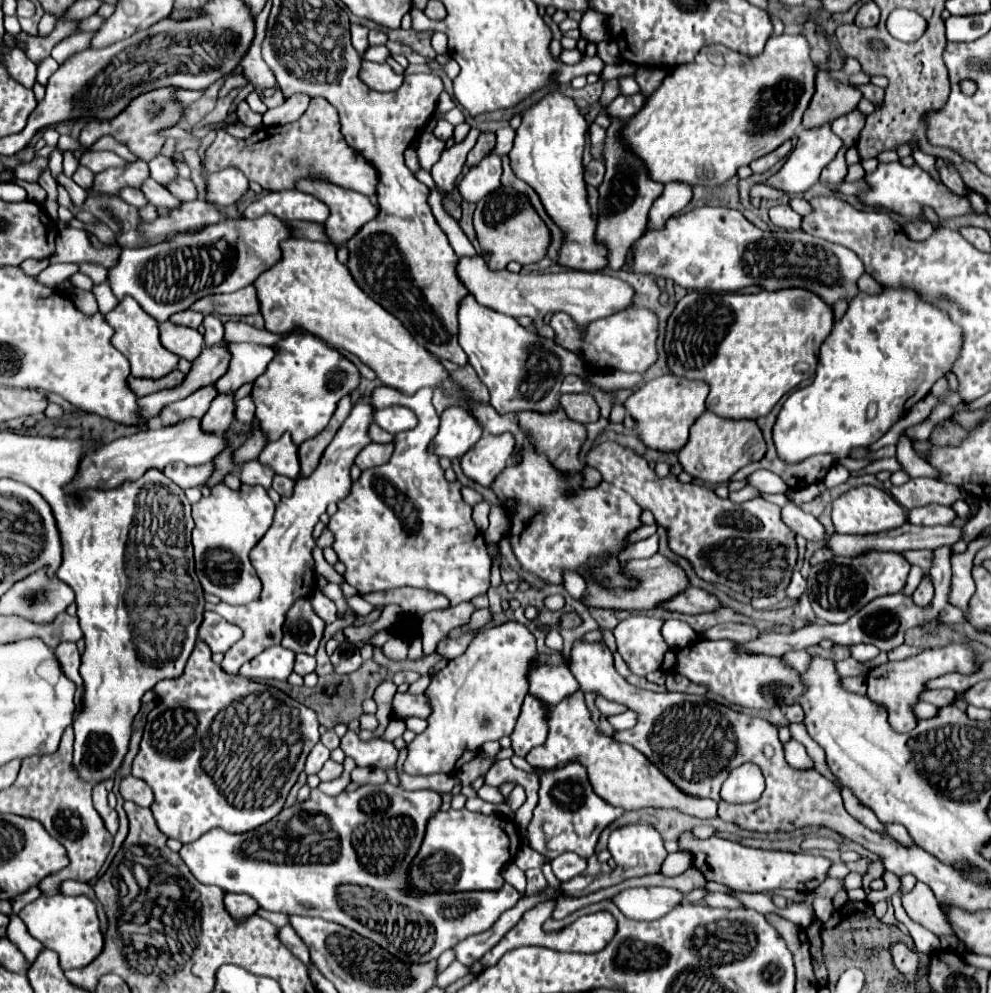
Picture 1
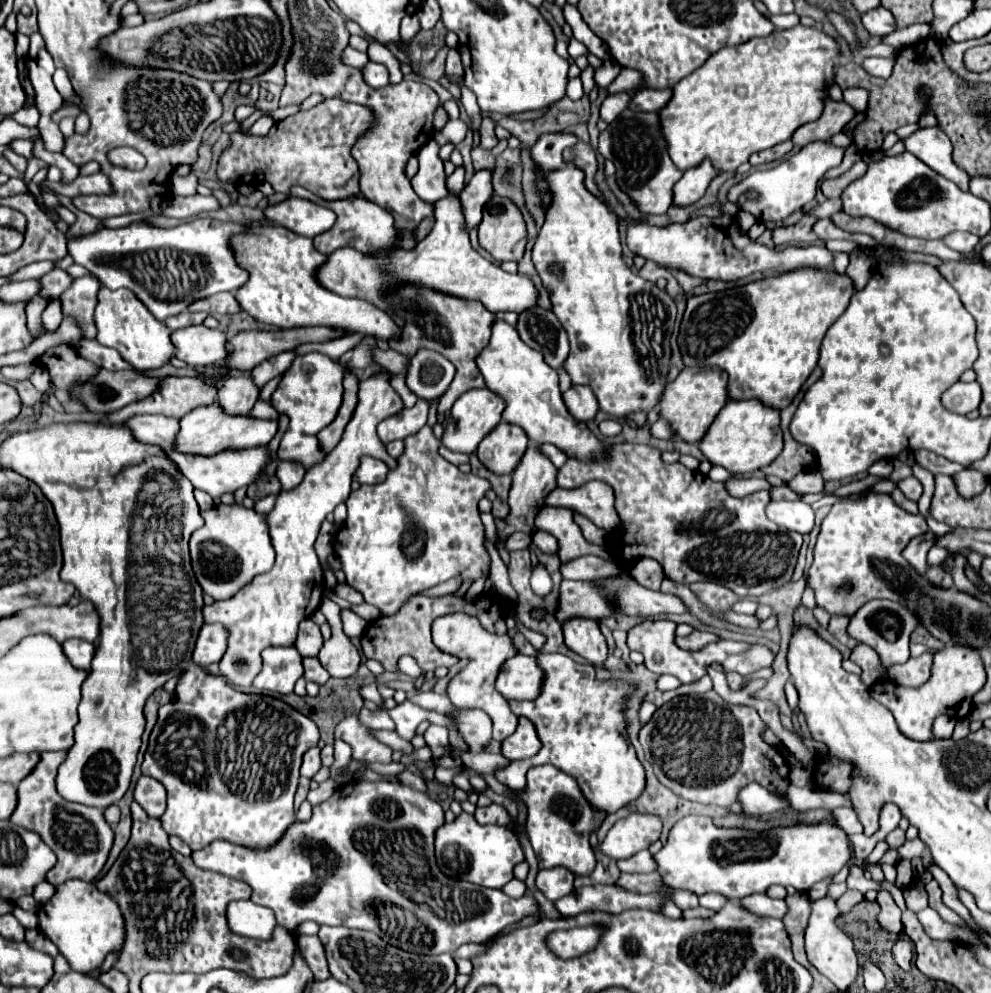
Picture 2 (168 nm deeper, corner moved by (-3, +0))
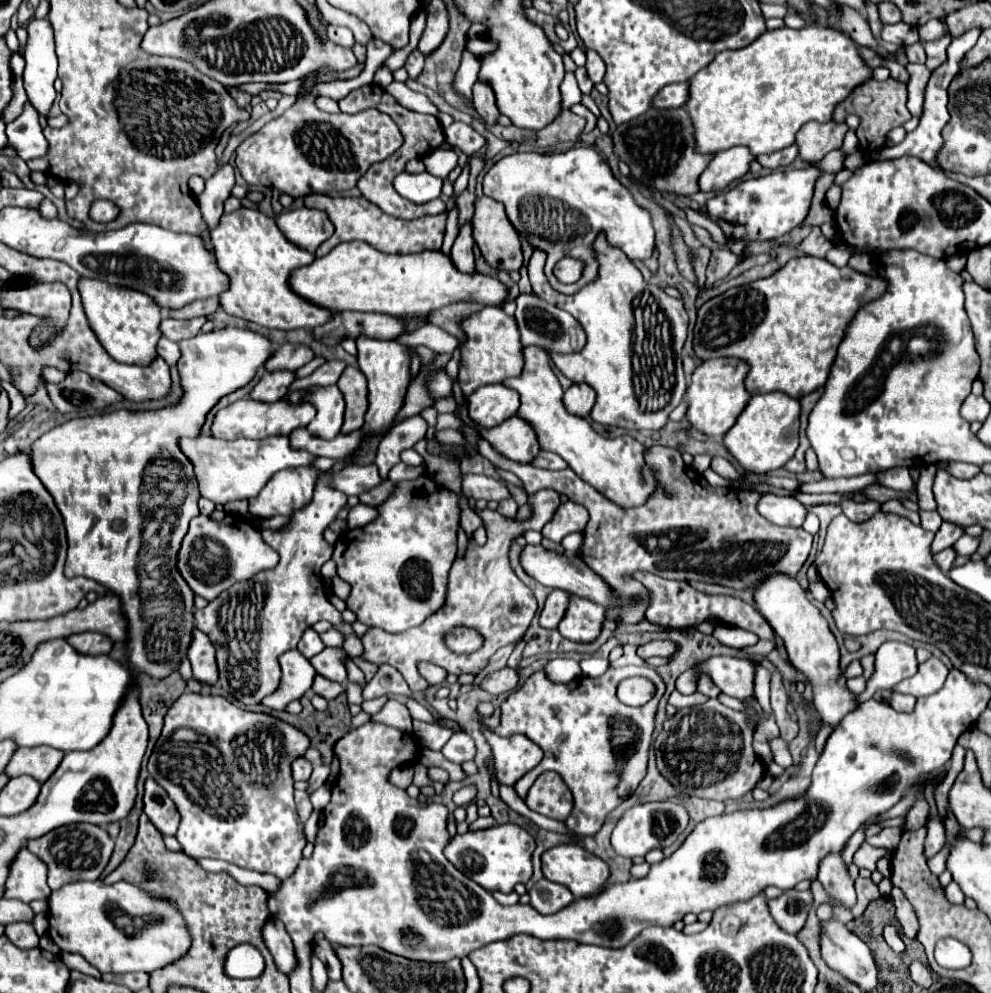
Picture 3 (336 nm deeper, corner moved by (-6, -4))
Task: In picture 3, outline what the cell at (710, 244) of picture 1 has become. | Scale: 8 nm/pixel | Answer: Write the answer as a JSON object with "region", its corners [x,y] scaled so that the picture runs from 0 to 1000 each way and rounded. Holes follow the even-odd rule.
{"region":[[[584,146],[584,148],[578,148],[574,152],[554,154],[554,156],[546,156],[546,154],[512,156],[491,172],[491,176],[487,180],[487,194],[491,198],[499,198],[502,202],[506,202],[510,206],[510,215],[512,215],[516,227],[522,231],[524,239],[530,237],[530,243],[538,251],[546,251],[552,255],[550,277],[554,279],[554,285],[562,293],[572,295],[572,297],[582,295],[592,285],[602,281],[604,265],[600,261],[598,245],[600,245],[604,235],[608,235],[613,245],[619,249],[625,249],[637,263],[655,261],[661,250],[661,235],[655,215],[641,204],[637,192],[619,178],[615,166],[606,160],[606,156],[598,148],[586,148]],[[568,259],[580,259],[580,261],[590,263],[592,269],[588,273],[588,279],[582,285],[570,287],[566,283],[560,283],[558,269]]]}

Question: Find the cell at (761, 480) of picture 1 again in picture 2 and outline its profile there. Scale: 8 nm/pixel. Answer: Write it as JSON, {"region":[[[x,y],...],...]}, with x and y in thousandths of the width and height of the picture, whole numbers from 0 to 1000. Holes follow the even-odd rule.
{"region":[[[809,474],[793,486],[801,496],[829,496],[831,484],[825,474]]]}

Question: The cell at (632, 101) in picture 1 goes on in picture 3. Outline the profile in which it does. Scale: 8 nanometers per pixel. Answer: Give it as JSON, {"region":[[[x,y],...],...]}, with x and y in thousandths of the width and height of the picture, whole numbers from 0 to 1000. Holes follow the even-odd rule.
{"region":[[[695,82],[693,84],[677,84],[669,88],[659,106],[667,110],[677,110],[677,108],[689,108],[695,102]]]}

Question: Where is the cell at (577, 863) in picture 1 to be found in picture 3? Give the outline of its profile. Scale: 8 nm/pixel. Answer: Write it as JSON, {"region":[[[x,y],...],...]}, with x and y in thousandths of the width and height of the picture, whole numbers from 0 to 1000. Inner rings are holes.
{"region":[[[552,885],[542,887],[534,895],[534,903],[536,903],[536,913],[546,921],[562,919],[564,915],[572,913],[578,907],[578,903],[572,899],[572,895],[568,895],[568,891],[560,891]]]}

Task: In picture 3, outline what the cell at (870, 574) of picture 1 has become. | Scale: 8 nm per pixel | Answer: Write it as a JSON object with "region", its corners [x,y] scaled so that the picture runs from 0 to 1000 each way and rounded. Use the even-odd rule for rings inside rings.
{"region":[[[952,525],[950,533],[943,537],[943,543],[941,543],[941,549],[939,549],[939,555],[941,557],[948,557],[956,551],[960,551],[970,539],[974,537],[974,533],[970,529],[964,529],[964,527],[956,527]]]}

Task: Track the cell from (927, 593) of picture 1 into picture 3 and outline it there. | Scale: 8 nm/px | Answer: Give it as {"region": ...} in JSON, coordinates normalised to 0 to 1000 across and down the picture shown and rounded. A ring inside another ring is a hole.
{"region":[[[956,551],[956,553],[952,553],[950,557],[946,557],[943,559],[943,565],[948,565],[948,571],[954,575],[954,577],[958,577],[958,573],[960,573],[960,569],[966,569],[966,557],[964,557],[964,553],[962,551]]]}

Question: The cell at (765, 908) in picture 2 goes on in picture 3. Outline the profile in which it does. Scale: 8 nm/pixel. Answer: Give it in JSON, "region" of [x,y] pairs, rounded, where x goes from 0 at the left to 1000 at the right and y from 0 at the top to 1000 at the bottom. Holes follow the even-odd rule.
{"region":[[[796,895],[790,897],[788,903],[776,907],[776,917],[780,925],[790,934],[790,938],[798,942],[804,942],[810,936],[818,913],[820,913],[820,901],[816,895],[814,897]]]}

